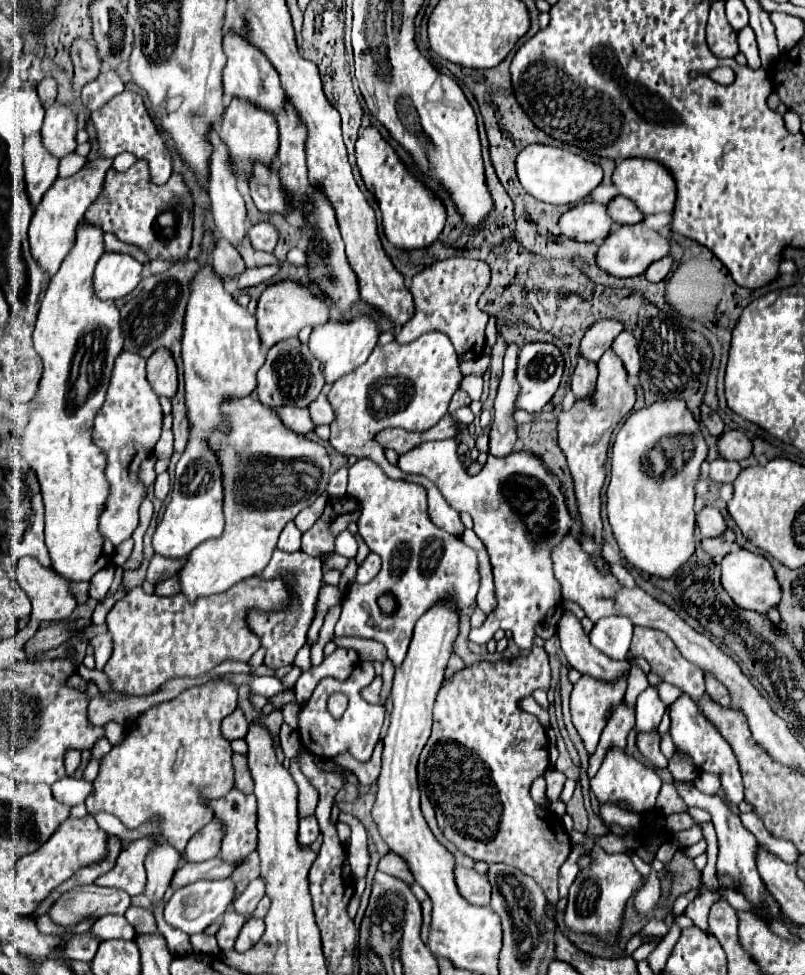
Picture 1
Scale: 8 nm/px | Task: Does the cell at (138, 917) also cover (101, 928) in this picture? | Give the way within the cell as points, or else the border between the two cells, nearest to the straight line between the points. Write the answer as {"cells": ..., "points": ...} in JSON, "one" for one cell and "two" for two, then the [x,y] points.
{"cells":"two","points":[[124,915],[126,917],[126,920],[128,920],[128,922],[135,928],[135,931]]}

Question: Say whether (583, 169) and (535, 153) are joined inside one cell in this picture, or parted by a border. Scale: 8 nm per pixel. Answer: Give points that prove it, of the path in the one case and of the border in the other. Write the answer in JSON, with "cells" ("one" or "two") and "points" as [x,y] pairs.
{"cells":"one","points":[[549,172]]}

